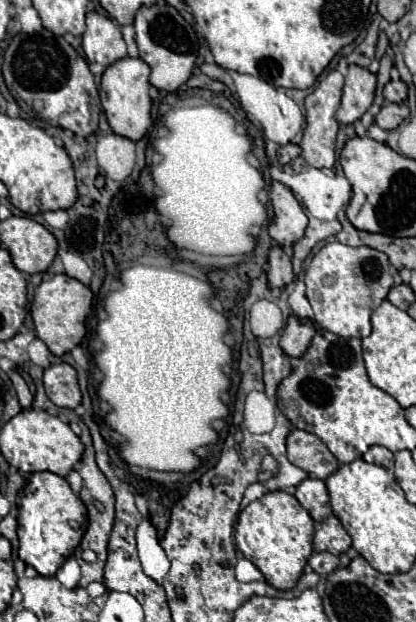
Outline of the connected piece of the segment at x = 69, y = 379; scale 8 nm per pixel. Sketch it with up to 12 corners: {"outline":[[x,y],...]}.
{"outline":[[69,363],[45,369],[45,393],[57,407],[81,403]]}

